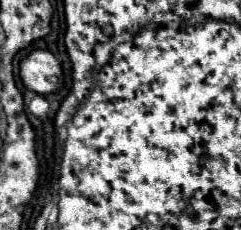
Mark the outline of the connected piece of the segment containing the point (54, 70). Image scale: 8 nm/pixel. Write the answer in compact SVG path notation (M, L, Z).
M36 49L20 63L20 77L26 89L50 95L62 87L62 65L50 51Z

